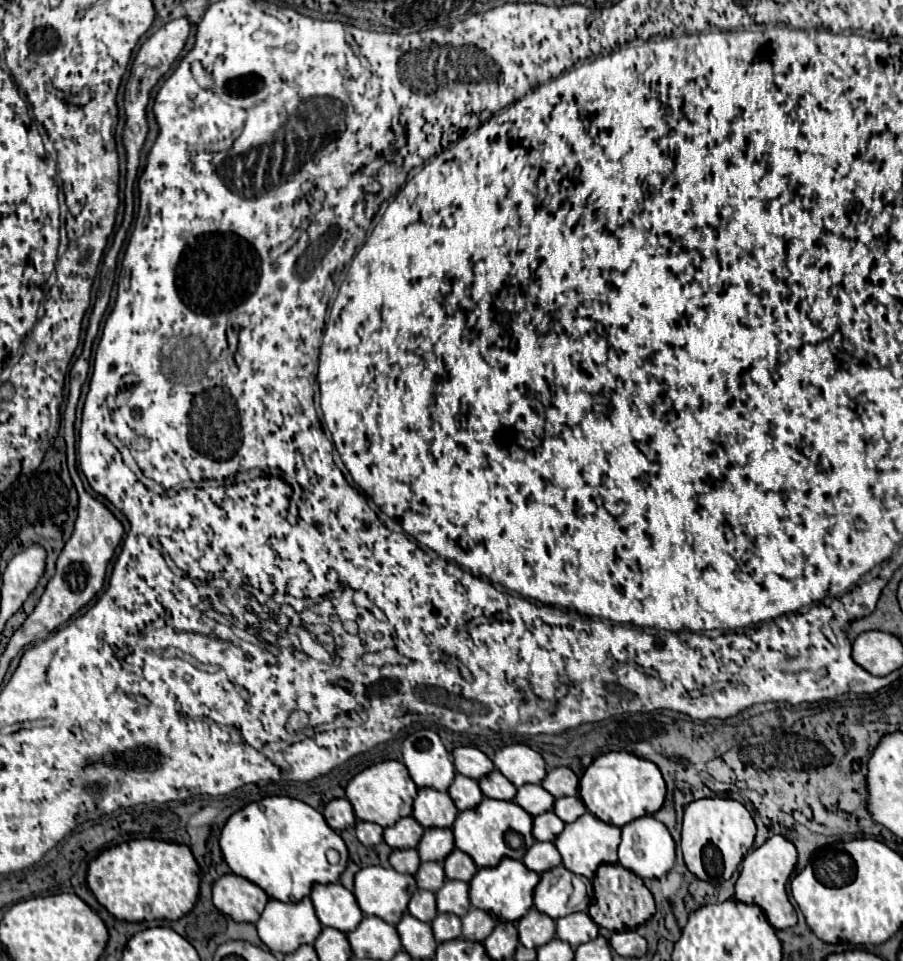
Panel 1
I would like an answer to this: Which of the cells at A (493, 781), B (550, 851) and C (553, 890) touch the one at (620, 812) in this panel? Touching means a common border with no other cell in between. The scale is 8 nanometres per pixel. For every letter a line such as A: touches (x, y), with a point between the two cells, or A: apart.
A: apart
B: apart
C: apart

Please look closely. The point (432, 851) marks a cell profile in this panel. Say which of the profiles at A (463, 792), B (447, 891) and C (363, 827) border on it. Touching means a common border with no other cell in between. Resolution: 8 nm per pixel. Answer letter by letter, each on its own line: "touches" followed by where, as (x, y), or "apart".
A: apart
B: apart
C: apart

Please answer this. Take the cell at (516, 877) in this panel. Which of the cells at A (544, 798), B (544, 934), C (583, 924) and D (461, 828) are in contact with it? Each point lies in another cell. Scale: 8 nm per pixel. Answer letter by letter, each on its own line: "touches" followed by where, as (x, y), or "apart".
A: apart
B: touches (524, 914)
C: apart
D: touches (501, 860)

